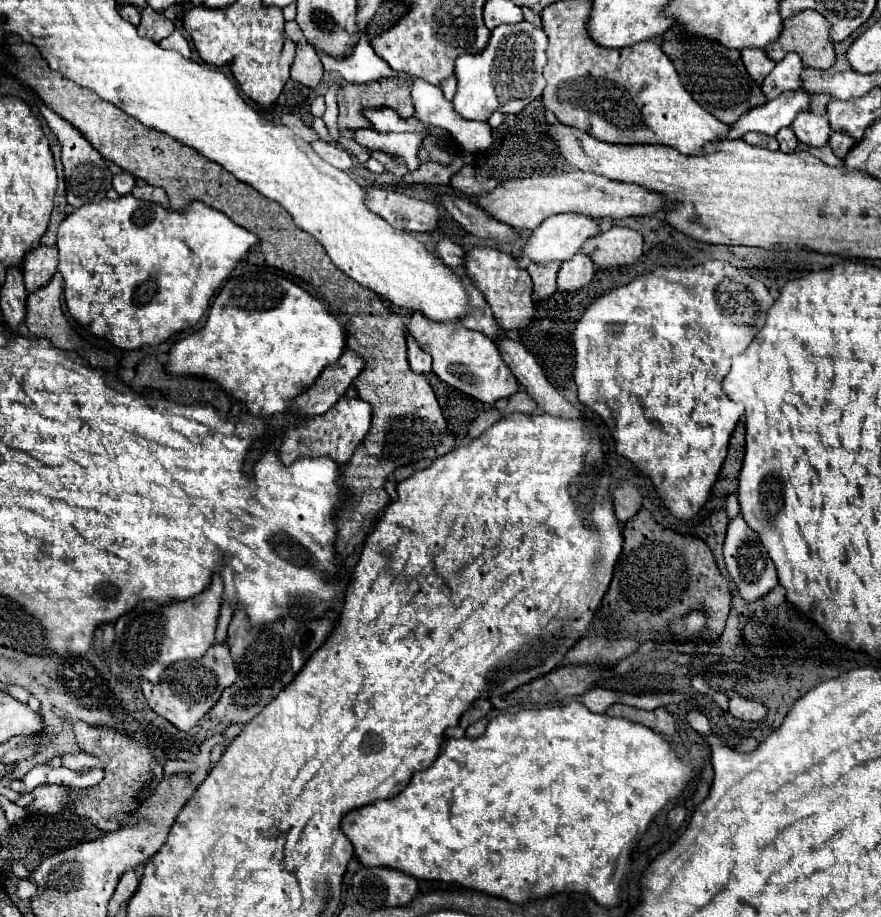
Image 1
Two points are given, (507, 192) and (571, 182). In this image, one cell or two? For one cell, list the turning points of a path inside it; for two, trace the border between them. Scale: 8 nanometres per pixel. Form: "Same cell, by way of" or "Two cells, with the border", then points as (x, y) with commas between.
Same cell, by way of (552, 191)

